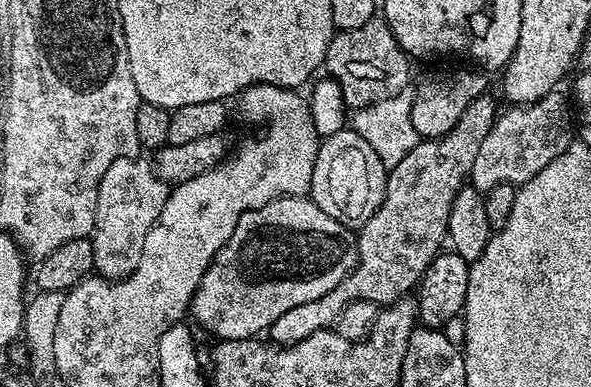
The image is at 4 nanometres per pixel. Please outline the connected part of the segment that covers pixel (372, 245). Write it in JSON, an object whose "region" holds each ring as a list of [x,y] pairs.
{"region":[[[487,92],[475,99],[463,112],[461,119],[454,124],[452,130],[440,138],[423,139],[414,148],[410,148],[410,152],[406,152],[406,156],[402,156],[402,160],[398,160],[396,166],[389,169],[386,196],[378,212],[374,212],[374,216],[370,216],[370,220],[366,220],[366,224],[359,227],[355,268],[337,286],[330,288],[326,296],[318,300],[310,300],[310,304],[298,304],[298,308],[290,308],[290,312],[278,316],[270,331],[271,341],[275,345],[289,346],[298,340],[306,340],[306,336],[314,332],[329,329],[342,312],[342,308],[346,308],[346,304],[351,302],[366,300],[375,302],[377,307],[383,308],[391,302],[399,302],[401,298],[411,295],[417,289],[421,276],[443,247],[440,245],[445,245],[454,198],[469,181],[471,168],[474,166],[474,160],[477,159],[478,148],[481,147],[482,140],[485,140],[486,134],[491,131],[498,117],[496,102],[491,96],[492,94]]]}

